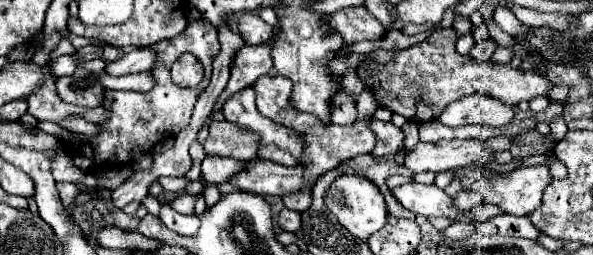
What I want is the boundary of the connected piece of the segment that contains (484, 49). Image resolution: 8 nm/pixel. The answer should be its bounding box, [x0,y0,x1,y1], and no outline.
[471,39,499,63]

